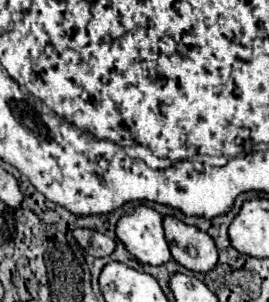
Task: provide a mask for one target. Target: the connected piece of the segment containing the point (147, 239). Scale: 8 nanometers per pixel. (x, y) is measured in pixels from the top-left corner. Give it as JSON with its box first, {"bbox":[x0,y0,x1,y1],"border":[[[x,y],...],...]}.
{"bbox":[116,205,172,265],"border":[[[138,205],[130,215],[118,219],[116,237],[144,265],[162,265],[172,259],[164,239],[162,215],[146,205]]]}

